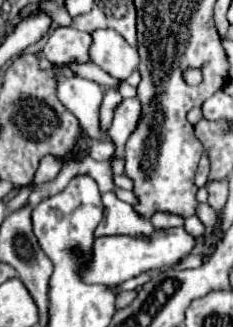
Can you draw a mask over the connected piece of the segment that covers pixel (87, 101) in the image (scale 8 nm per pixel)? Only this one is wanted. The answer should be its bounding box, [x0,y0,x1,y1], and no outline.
[57,77,107,139]

